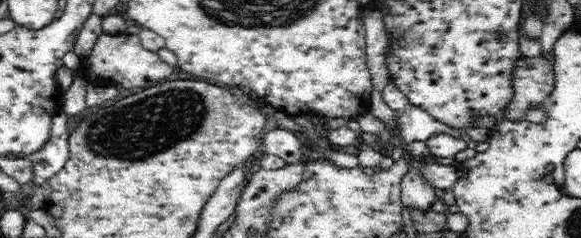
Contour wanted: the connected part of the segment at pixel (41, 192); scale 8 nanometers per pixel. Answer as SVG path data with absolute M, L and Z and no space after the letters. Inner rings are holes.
M62 112L54 118L51 126L51 135L47 144L41 150L31 154L34 163L35 190L33 190L33 208L48 202L51 195L51 185L48 180L59 172L69 160L69 126L67 114Z

